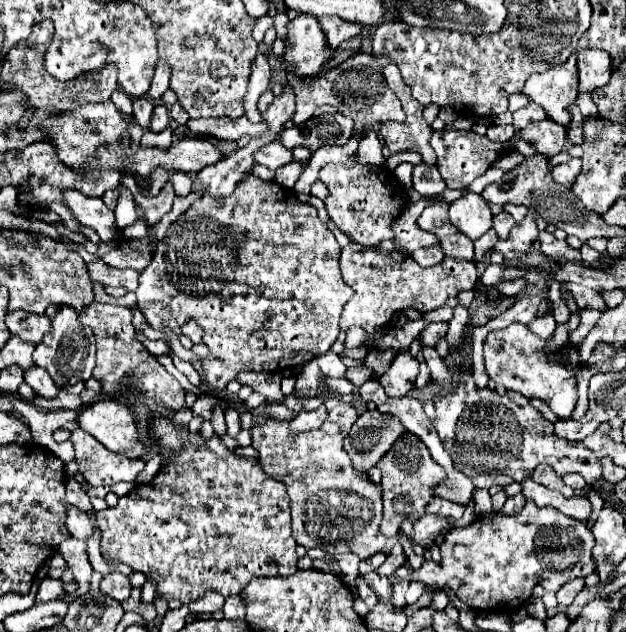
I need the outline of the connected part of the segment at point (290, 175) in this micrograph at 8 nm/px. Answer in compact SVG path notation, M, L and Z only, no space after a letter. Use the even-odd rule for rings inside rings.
M291 162L291 164L281 166L281 168L275 170L275 180L273 180L273 182L279 184L279 186L283 186L283 188L293 188L293 184L295 184L297 178L301 176L301 172L303 172L301 164Z

